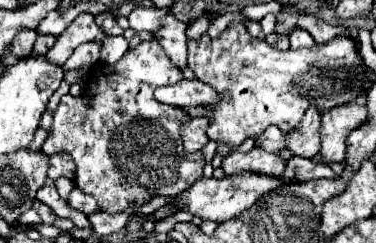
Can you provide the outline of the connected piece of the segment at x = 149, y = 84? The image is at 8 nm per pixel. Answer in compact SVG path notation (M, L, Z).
M154 38L148 42L140 42L138 48L126 52L122 60L118 60L112 66L98 64L92 74L94 74L92 78L96 78L98 74L98 86L94 96L92 98L86 96L72 98L70 94L62 96L56 112L52 114L54 120L48 138L42 144L42 152L48 156L62 150L72 156L72 160L76 162L74 184L78 190L94 196L102 212L118 214L130 204L134 204L134 210L138 210L154 196L178 196L184 190L188 190L196 180L202 178L204 168L202 152L186 154L186 150L182 150L180 124L188 122L190 118L180 108L162 106L160 102L154 102L154 90L158 86L174 84L180 82L178 78L182 78L180 70L170 62L170 58L166 58L166 54L162 54L162 48L158 46L158 42L154 42Z

